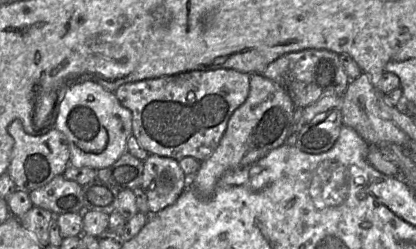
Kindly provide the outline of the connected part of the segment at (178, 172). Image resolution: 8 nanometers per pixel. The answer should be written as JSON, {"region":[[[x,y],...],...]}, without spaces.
{"region":[[[149,154],[143,165],[141,189],[147,196],[148,214],[156,214],[176,202],[189,177],[173,158]]]}

